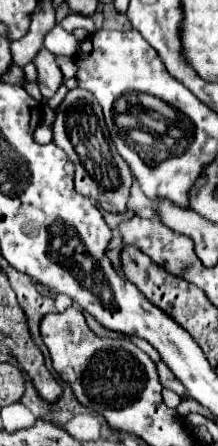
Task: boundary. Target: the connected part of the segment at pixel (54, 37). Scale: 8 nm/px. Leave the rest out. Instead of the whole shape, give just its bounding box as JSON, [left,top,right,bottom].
[44,26,78,56]

